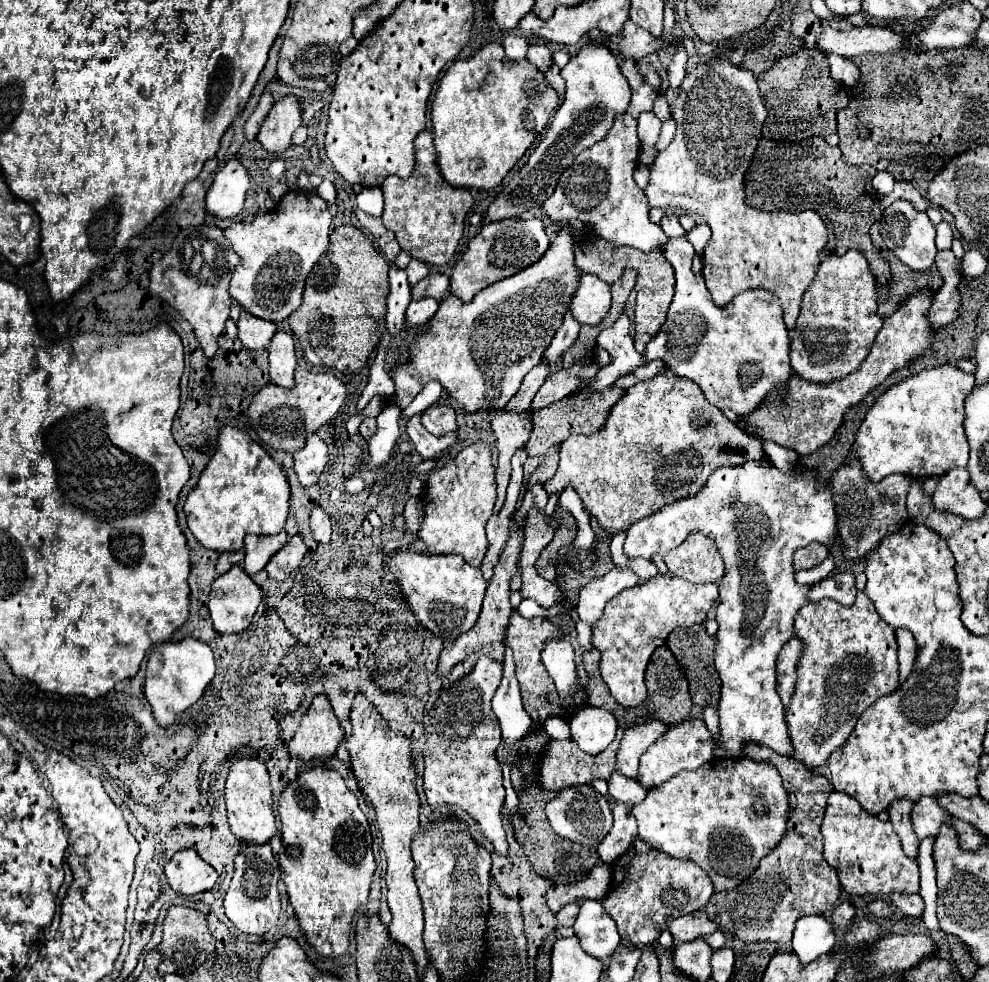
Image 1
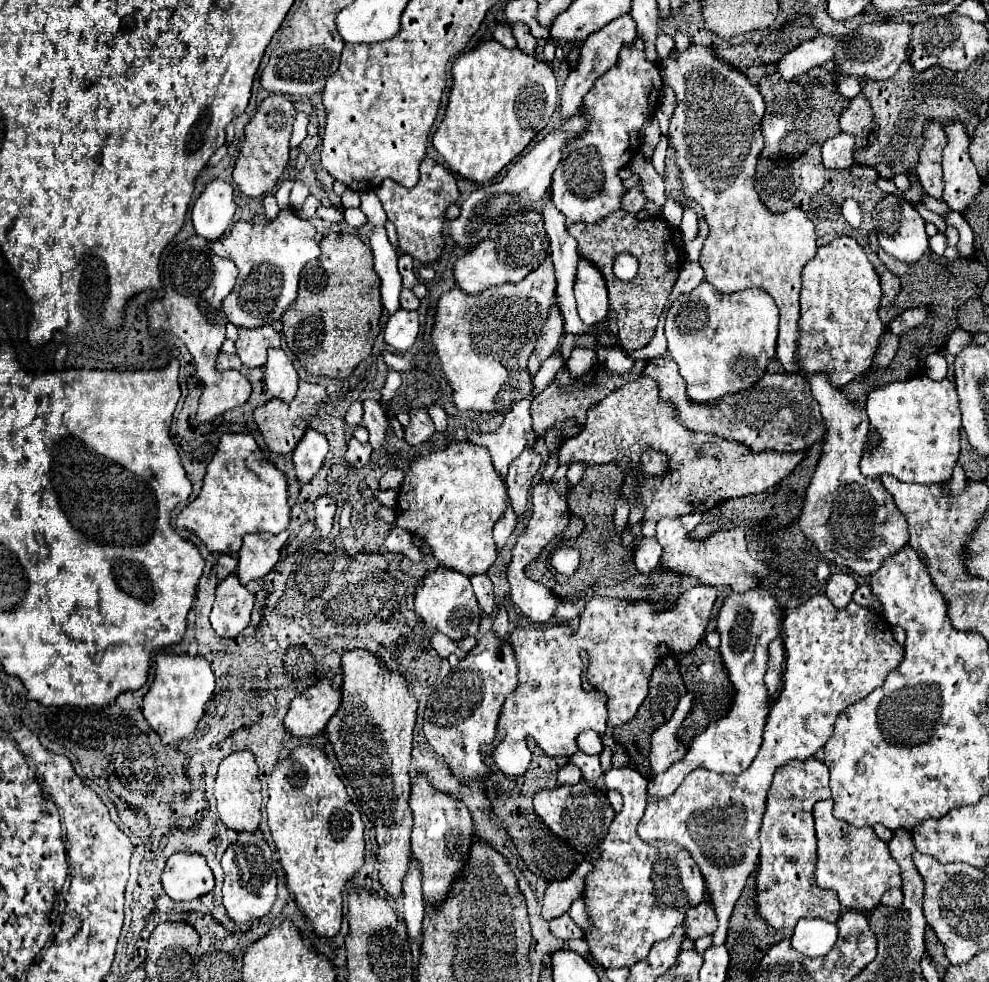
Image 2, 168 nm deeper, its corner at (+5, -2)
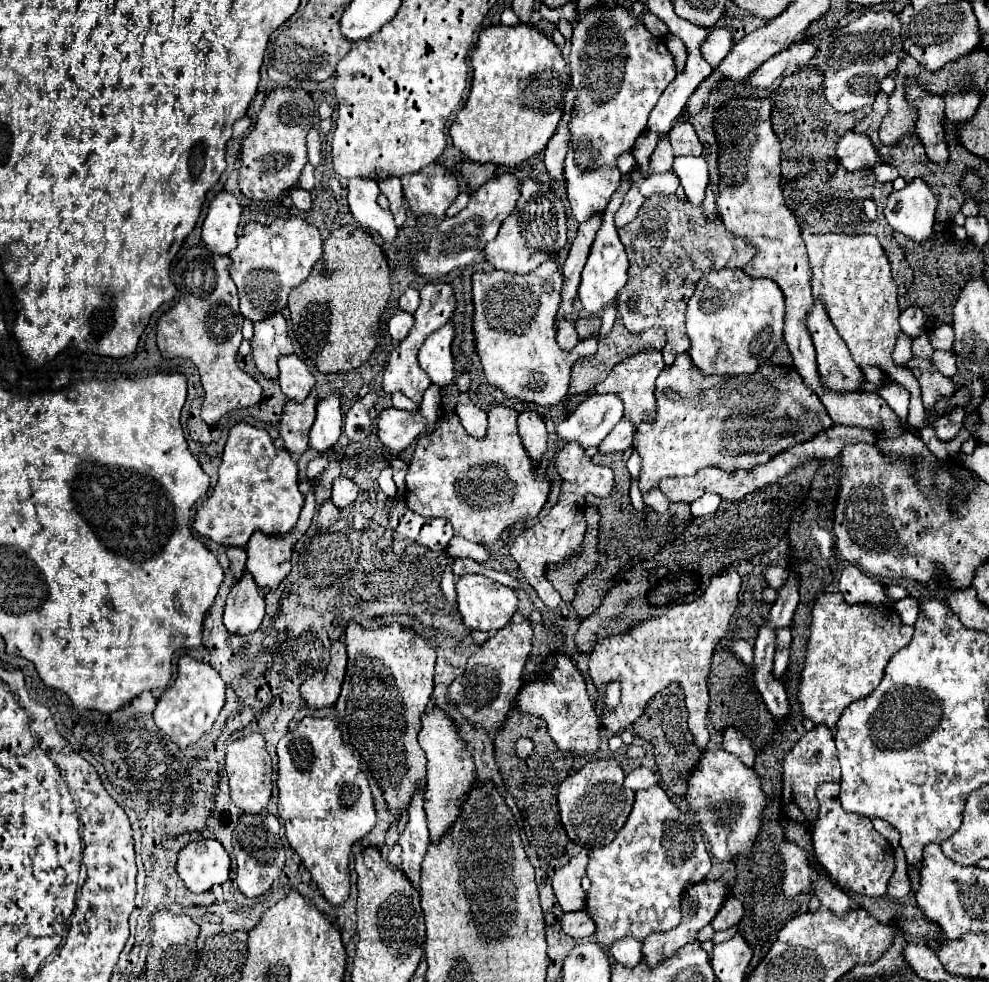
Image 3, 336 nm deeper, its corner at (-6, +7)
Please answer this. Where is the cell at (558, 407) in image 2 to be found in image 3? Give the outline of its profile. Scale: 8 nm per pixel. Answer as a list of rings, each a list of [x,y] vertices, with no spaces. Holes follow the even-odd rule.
[[[618,318],[618,320],[614,322],[614,328],[610,330],[610,334],[608,334],[604,340],[598,340],[598,352],[596,352],[596,356],[590,358],[590,360],[588,360],[588,358],[586,358],[586,360],[578,360],[578,362],[572,366],[570,388],[568,388],[570,394],[566,396],[566,402],[570,402],[574,396],[592,392],[598,382],[606,380],[606,376],[610,374],[610,370],[612,370],[618,362],[622,362],[622,360],[626,360],[626,358],[630,358],[630,356],[634,356],[634,354],[638,354],[638,352],[642,352],[642,350],[646,350],[646,348],[662,350],[662,348],[664,348],[664,342],[666,342],[666,338],[662,336],[662,332],[658,332],[658,330],[654,330],[654,328],[652,328],[652,330],[646,330],[646,332],[640,332],[640,334],[630,334],[630,332],[626,332],[626,326],[624,326],[622,320]]]

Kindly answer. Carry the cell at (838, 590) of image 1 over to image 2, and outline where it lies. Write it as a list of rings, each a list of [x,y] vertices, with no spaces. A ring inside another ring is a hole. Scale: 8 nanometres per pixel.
[[[837,573],[837,575],[831,575],[831,577],[827,579],[827,589],[825,589],[825,593],[827,593],[827,597],[831,599],[831,603],[833,603],[837,609],[845,609],[845,607],[851,603],[853,593],[855,593],[857,587],[859,587],[859,585],[857,585],[857,581],[855,581],[851,575],[847,575],[847,573]]]

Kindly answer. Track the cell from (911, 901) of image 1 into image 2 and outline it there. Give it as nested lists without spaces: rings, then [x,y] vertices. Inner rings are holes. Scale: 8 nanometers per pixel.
[[[889,889],[887,893],[883,893],[881,903],[883,903],[883,905],[893,905],[893,907],[899,907],[899,905],[903,903],[903,893],[901,893],[901,889]]]

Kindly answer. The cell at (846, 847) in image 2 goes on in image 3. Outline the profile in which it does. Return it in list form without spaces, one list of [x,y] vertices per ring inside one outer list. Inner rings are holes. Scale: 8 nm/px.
[[[822,784],[816,792],[820,804],[818,820],[812,830],[816,858],[822,864],[822,868],[830,874],[830,878],[838,884],[838,888],[868,898],[884,898],[888,880],[896,870],[894,848],[884,836],[880,836],[874,830],[870,818],[844,812],[838,794],[838,784]]]

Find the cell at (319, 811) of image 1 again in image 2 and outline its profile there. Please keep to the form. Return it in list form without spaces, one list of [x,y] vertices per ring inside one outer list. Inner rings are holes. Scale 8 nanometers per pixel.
[[[301,745],[291,751],[291,755],[283,761],[277,761],[269,775],[269,801],[267,801],[267,823],[281,855],[281,865],[287,875],[287,885],[303,909],[303,913],[311,919],[313,929],[319,937],[335,937],[341,927],[341,903],[343,903],[343,887],[347,881],[359,871],[365,857],[365,841],[363,841],[363,821],[357,807],[349,801],[347,789],[343,781],[337,777],[333,763],[319,747]]]

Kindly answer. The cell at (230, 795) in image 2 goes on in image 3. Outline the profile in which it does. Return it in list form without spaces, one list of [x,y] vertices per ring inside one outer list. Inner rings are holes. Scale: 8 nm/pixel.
[[[248,734],[226,750],[226,772],[230,780],[230,798],[246,814],[264,812],[272,796],[272,762],[264,746],[262,734]]]

